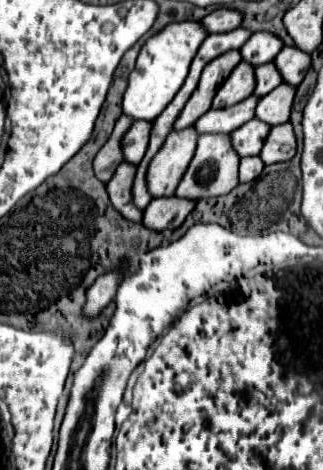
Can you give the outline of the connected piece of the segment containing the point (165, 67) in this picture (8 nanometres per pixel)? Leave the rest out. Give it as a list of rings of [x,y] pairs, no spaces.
[[[187,20],[167,24],[161,32],[151,36],[137,56],[135,70],[129,74],[129,84],[123,94],[123,114],[131,116],[133,120],[153,122],[183,86],[189,72],[189,64],[205,36],[207,32],[203,32],[199,22]]]

